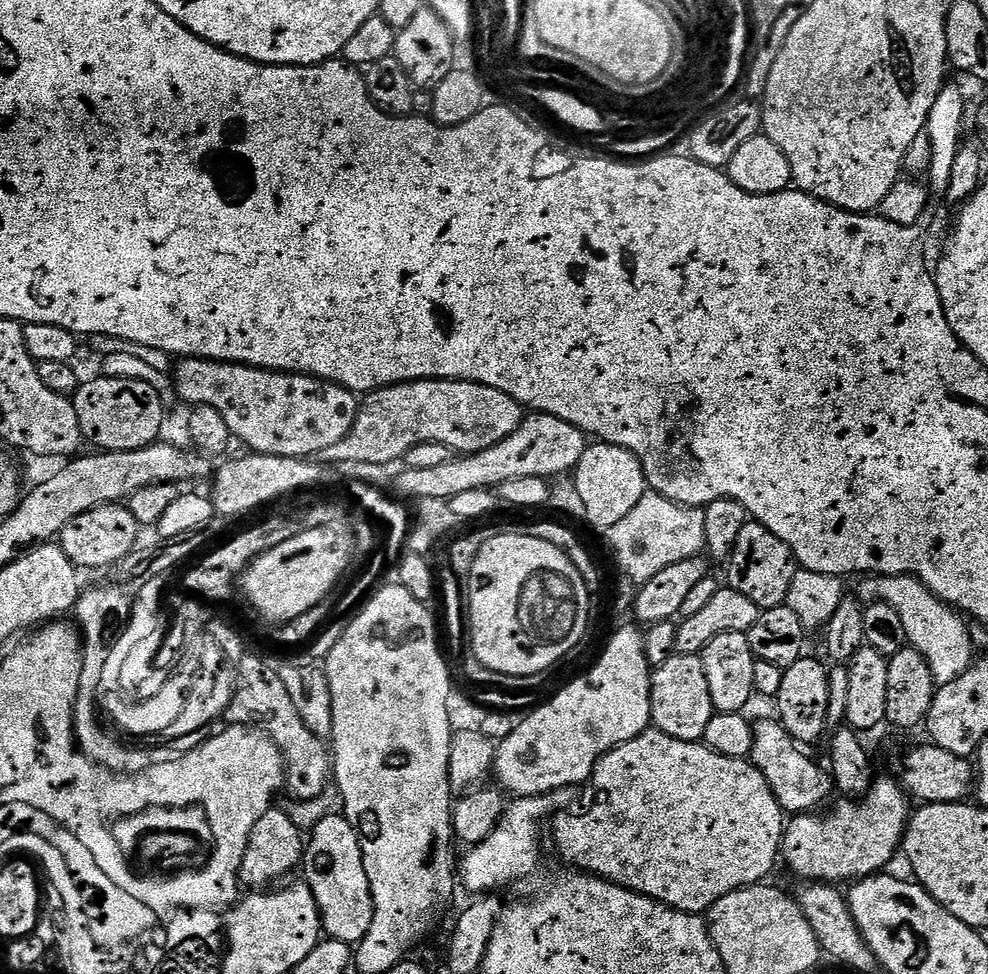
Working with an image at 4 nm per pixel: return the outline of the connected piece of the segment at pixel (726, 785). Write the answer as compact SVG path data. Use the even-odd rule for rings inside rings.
M649 730L622 746L611 748L607 754L601 756L595 770L592 771L590 784L591 787L596 787L596 801L581 816L568 817L560 814L551 821L551 824L553 823L552 840L556 843L557 854L562 859L569 860L576 867L573 869L581 873L599 876L602 880L609 880L611 884L617 884L623 888L629 888L631 892L648 896L659 904L669 904L671 908L677 908L679 912L704 914L714 906L714 902L718 902L718 898L726 898L726 894L734 890L767 881L776 860L778 864L778 857L781 855L784 843L786 813L781 808L778 798L774 798L766 778L753 766L751 759L726 758L707 748L703 742L691 744L670 738L661 732Z

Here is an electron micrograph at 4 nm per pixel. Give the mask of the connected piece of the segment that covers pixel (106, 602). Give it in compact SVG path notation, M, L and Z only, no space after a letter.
M104 584L98 588L88 587L81 593L78 603L74 609L74 617L76 616L77 627L80 629L82 641L81 648L83 650L83 662L82 671L79 675L78 694L75 696L75 710L72 715L73 728L75 730L77 748L83 753L84 756L89 757L96 764L102 765L104 768L109 769L111 772L117 774L124 774L129 771L128 766L136 765L140 768L151 765L154 758L151 758L148 754L142 754L138 750L130 750L116 739L112 738L99 724L98 712L96 710L98 706L98 692L103 689L103 674L104 667L108 660L108 654L111 652L112 644L115 638L121 631L120 625L130 620L133 617L132 612L132 600L133 597L126 592L125 589L121 589L111 584Z

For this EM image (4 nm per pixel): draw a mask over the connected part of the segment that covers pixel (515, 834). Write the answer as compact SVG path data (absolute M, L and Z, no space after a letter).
M561 790L547 796L521 796L505 807L500 824L481 844L471 845L458 860L458 880L472 894L488 894L492 888L504 888L523 876L528 876L540 864L540 824L561 811L560 804L568 800L569 793Z

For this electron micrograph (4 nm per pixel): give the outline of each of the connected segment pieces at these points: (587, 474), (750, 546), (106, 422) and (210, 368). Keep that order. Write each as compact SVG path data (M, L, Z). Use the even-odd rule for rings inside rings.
M603 442L589 443L587 450L574 469L576 496L584 507L584 516L596 528L607 530L618 526L638 502L642 502L646 491L644 467L634 453L625 448Z
M749 519L748 525L738 534L738 542L734 542L734 550L728 555L726 567L727 587L738 590L738 594L746 594L746 598L750 598L750 602L762 610L779 608L787 601L790 582L794 582L794 574L798 571L790 546L786 546L778 534L770 534L766 526L754 519Z
M103 374L97 376L97 380L85 379L74 397L83 439L97 444L97 449L105 452L129 452L157 443L164 428L166 408L158 390L154 390L154 386L146 386L146 382Z
M181 359L174 368L174 392L188 406L214 406L214 410L218 410L226 421L233 441L241 440L249 453L258 456L319 457L350 434L358 411L357 393L328 380L301 376L299 372L272 372L268 368L255 368L249 364L227 364L221 360Z

